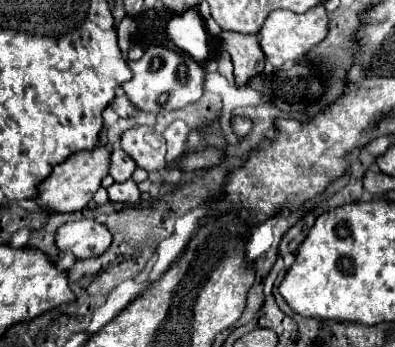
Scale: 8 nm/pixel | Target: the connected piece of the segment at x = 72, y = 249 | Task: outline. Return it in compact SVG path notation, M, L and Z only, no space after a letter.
M94 219L68 221L56 233L56 245L62 253L72 253L76 259L102 255L112 243L112 235Z

